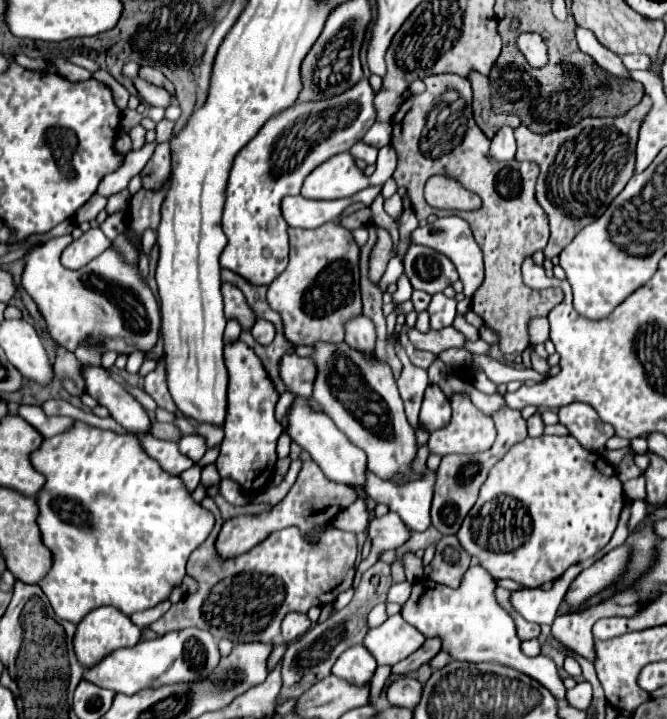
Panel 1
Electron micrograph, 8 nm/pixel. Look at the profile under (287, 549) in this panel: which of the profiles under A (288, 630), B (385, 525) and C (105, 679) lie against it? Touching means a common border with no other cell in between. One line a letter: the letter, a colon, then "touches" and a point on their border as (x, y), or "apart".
A: touches (286, 615)
B: touches (354, 577)
C: touches (191, 627)

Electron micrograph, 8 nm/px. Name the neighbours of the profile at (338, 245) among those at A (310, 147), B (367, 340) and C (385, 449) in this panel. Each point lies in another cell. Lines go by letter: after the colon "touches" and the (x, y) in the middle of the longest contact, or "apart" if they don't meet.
A: touches (288, 257)
B: touches (347, 322)
C: touches (329, 342)

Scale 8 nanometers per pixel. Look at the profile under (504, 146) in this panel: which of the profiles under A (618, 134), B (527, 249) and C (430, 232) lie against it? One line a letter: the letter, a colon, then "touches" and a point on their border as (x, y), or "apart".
A: touches (515, 143)
B: touches (494, 157)
C: apart

